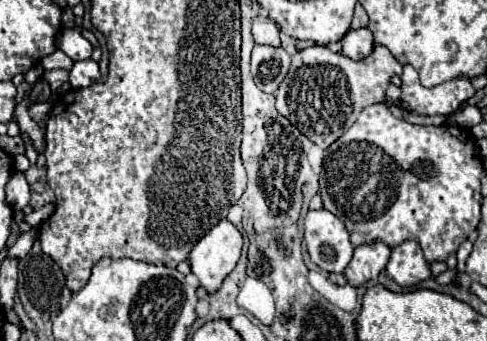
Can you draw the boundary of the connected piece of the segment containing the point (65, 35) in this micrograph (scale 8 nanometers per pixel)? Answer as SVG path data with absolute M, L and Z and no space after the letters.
M65 28L59 34L59 50L63 50L73 62L77 62L77 60L87 60L93 52L93 46L89 40L81 36L81 32Z

